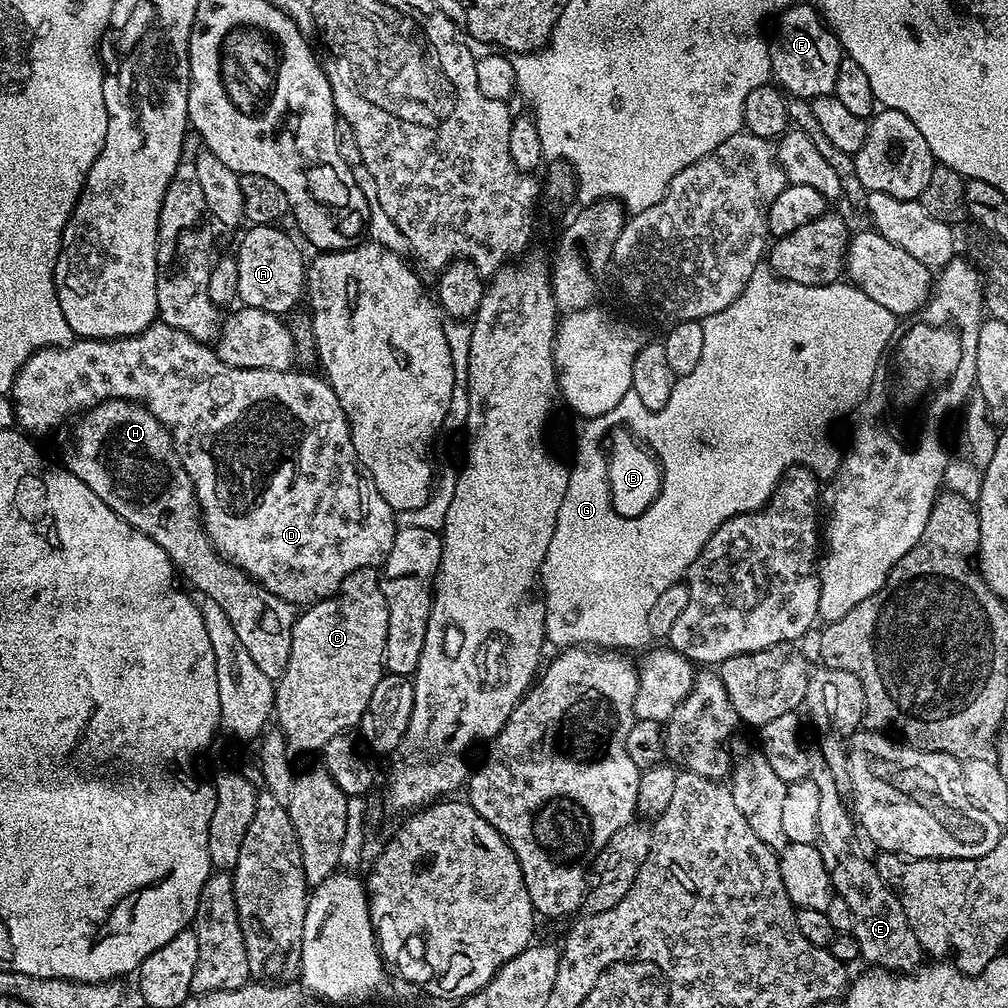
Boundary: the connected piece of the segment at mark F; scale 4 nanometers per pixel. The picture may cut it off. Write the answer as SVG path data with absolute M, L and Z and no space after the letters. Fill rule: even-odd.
M794 2L779 13L775 21L776 33L770 36L768 53L775 83L785 93L811 101L819 96L833 95L842 49L839 38L824 23L823 16L811 3L808 4Z

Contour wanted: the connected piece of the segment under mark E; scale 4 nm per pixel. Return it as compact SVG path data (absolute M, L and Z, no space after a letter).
M820 766L815 769L814 779L818 786L816 849L822 854L822 862L828 871L835 895L841 896L846 906L850 906L851 933L858 942L861 957L872 963L869 965L885 972L897 974L915 972L922 964L920 960L922 949L906 918L906 910L902 910L900 897L878 874L870 856L868 860L867 854L860 849L861 837L858 835L857 821L846 807L846 801L838 794L838 782L834 782L834 774L830 774L828 768Z

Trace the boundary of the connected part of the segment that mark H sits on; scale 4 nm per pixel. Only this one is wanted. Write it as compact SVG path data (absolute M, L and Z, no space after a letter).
M107 400L98 406L80 413L71 421L72 433L61 450L59 459L63 467L69 468L118 518L122 518L130 526L134 526L142 534L146 534L172 559L173 569L180 572L197 588L200 596L209 596L226 610L226 618L230 618L230 626L234 626L234 634L246 646L250 658L274 682L280 679L280 675L288 668L290 658L290 646L292 645L292 628L296 625L298 615L297 605L291 604L289 600L278 598L270 590L266 590L261 584L257 584L252 577L247 576L242 569L228 563L216 547L208 539L202 521L198 515L196 503L196 488L192 485L192 479L184 468L184 461L179 452L176 451L176 444L172 441L172 433L156 415L138 404L134 400Z

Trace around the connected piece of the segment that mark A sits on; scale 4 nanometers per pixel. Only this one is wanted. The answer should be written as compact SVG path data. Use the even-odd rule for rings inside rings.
M257 224L249 227L249 232L240 240L240 249L234 252L238 262L238 300L243 307L257 308L277 314L291 313L306 292L306 256L300 253L300 248L280 229L271 224Z

